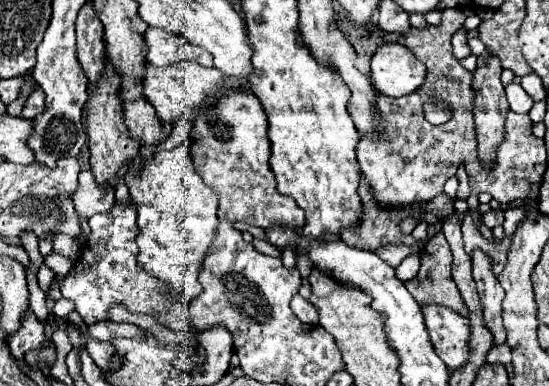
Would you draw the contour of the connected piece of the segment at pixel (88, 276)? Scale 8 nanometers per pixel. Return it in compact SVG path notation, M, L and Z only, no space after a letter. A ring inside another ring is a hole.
M113 205L111 211L103 215L93 215L89 219L91 237L83 247L83 253L75 265L75 277L65 277L61 283L61 295L75 303L81 319L91 325L107 319L107 309L111 303L119 301L129 307L129 311L139 313L139 295L151 295L155 279L149 279L145 271L137 271L137 221L135 205Z

